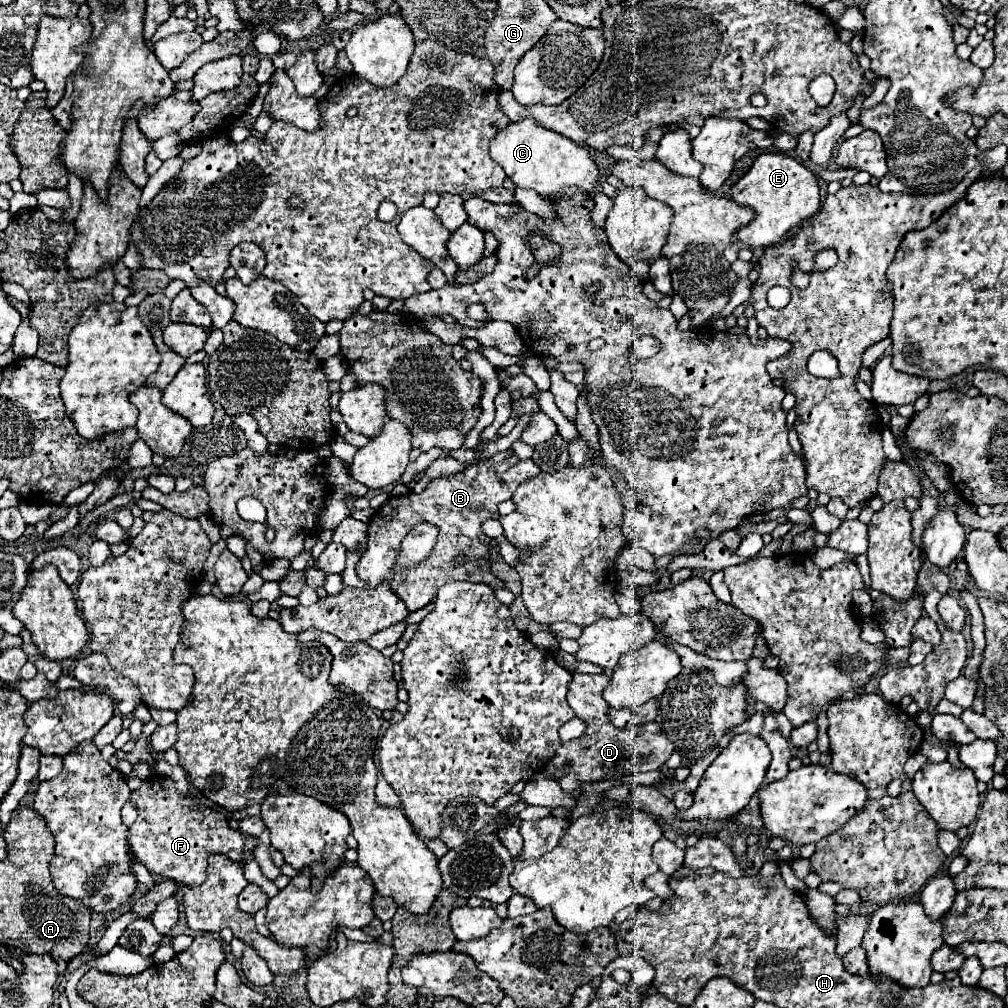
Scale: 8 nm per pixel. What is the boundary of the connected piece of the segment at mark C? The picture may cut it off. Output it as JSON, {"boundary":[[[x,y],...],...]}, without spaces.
{"boundary":[[[533,118],[509,122],[491,140],[489,152],[491,158],[503,166],[505,174],[515,182],[515,186],[533,188],[543,198],[559,198],[559,190],[565,190],[567,186],[595,190],[599,182],[599,170],[583,146],[575,144],[567,136],[561,136],[559,132],[541,128]]]}

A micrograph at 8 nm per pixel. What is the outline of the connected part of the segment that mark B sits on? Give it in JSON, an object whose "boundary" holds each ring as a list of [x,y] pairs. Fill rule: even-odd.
{"boundary":[[[505,450],[485,462],[467,466],[463,472],[451,478],[431,480],[421,494],[415,494],[411,490],[403,496],[389,498],[369,520],[369,548],[357,564],[357,576],[365,580],[371,588],[387,582],[391,590],[407,604],[409,612],[425,608],[429,602],[435,600],[437,590],[453,580],[483,582],[493,590],[503,588],[503,580],[499,580],[491,572],[491,538],[483,534],[481,524],[497,512],[497,506],[503,500],[513,498],[521,482],[535,478],[539,472],[539,466],[531,458],[519,460],[513,450]],[[423,522],[439,528],[437,544],[423,562],[417,562],[411,568],[397,568],[396,555],[403,538],[413,526]],[[457,556],[465,556],[465,562],[455,564]]]}

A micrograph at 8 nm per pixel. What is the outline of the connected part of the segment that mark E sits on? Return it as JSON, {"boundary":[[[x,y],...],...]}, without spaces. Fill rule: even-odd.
{"boundary":[[[765,152],[757,156],[743,178],[733,184],[731,198],[755,212],[755,218],[739,232],[735,232],[735,238],[751,248],[767,248],[779,244],[793,226],[813,216],[819,210],[821,202],[815,174],[793,156],[783,152]]]}

